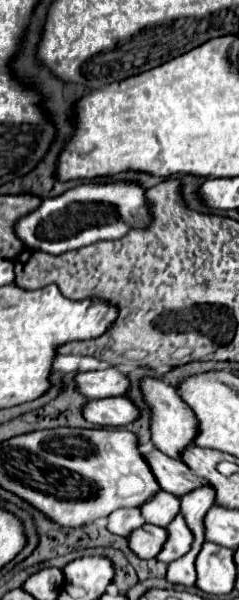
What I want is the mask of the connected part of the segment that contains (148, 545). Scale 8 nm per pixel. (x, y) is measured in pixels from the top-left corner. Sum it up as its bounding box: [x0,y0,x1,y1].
[128,524,166,560]

